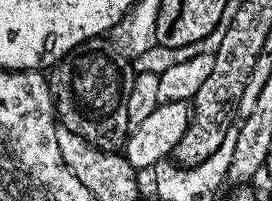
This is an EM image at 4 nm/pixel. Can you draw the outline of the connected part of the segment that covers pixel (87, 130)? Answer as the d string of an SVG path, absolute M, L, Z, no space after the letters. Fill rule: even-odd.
M106 38L74 47L49 71L58 122L102 151L122 148L129 134L129 89L135 76L132 60L121 57Z

